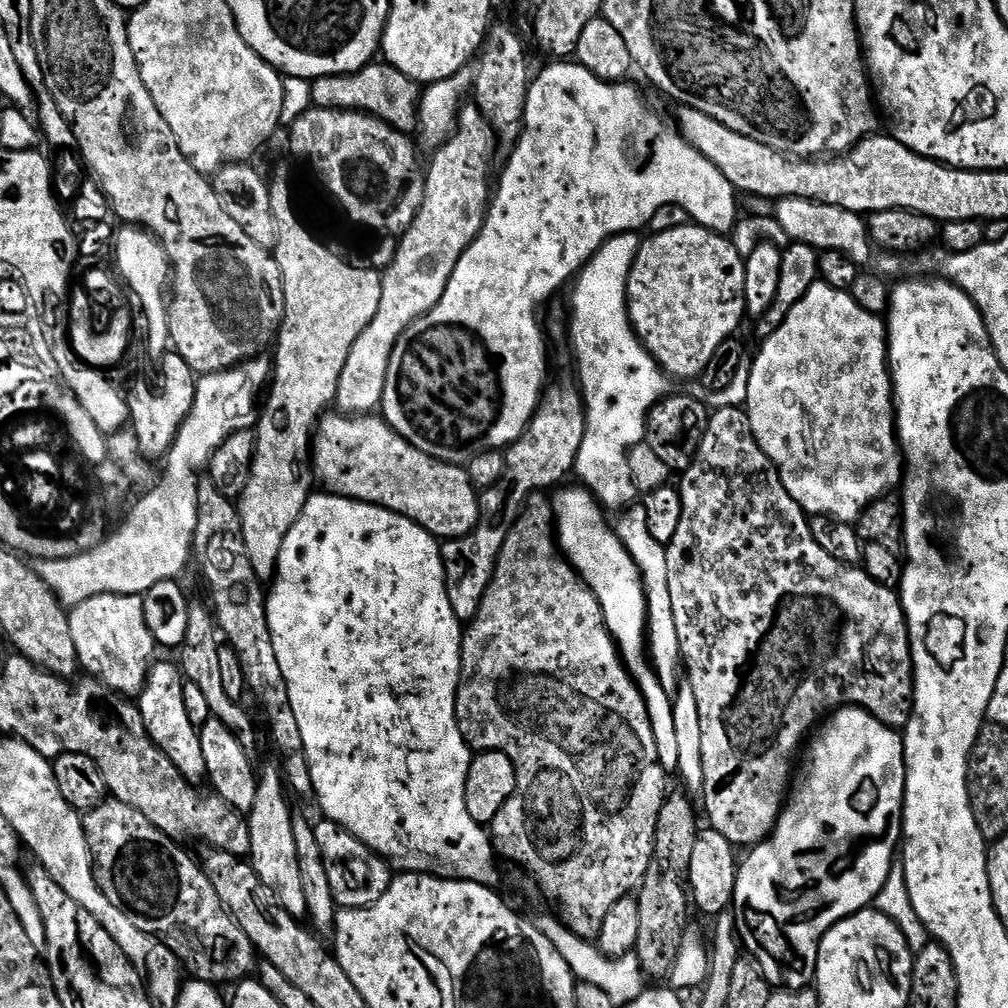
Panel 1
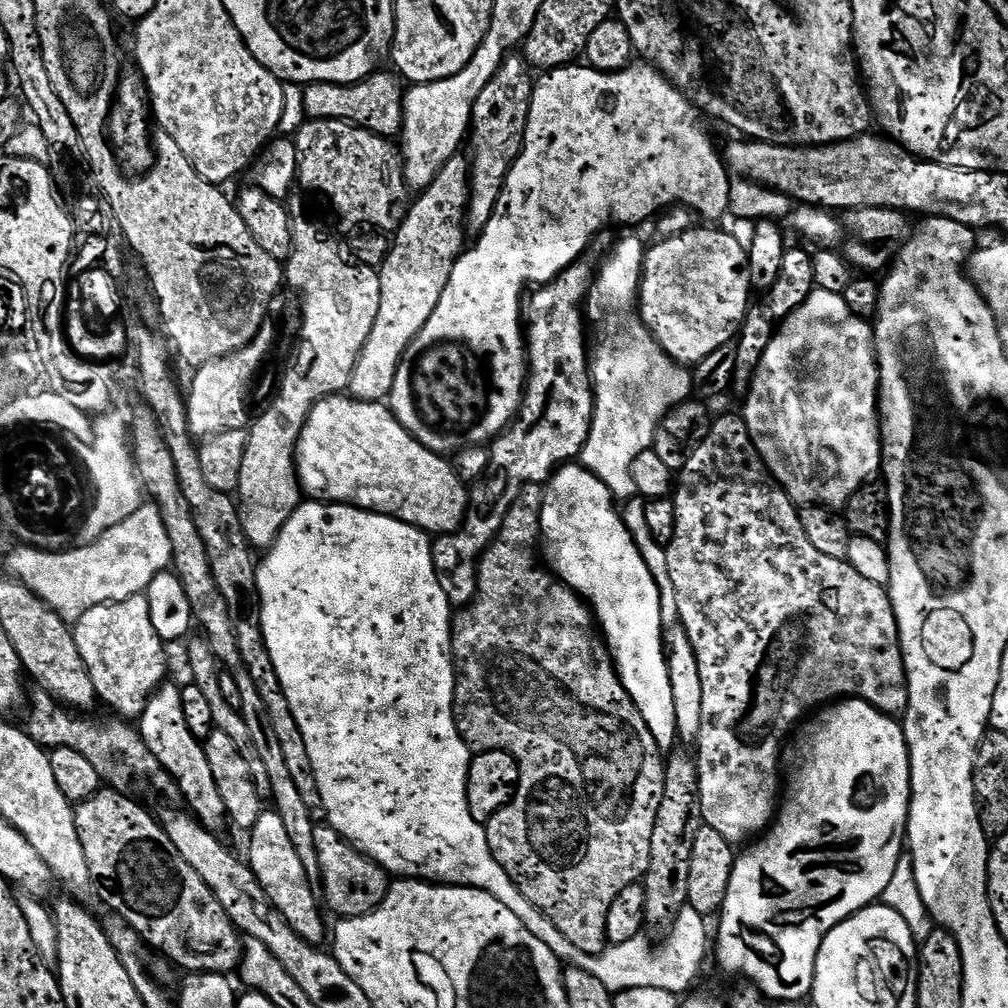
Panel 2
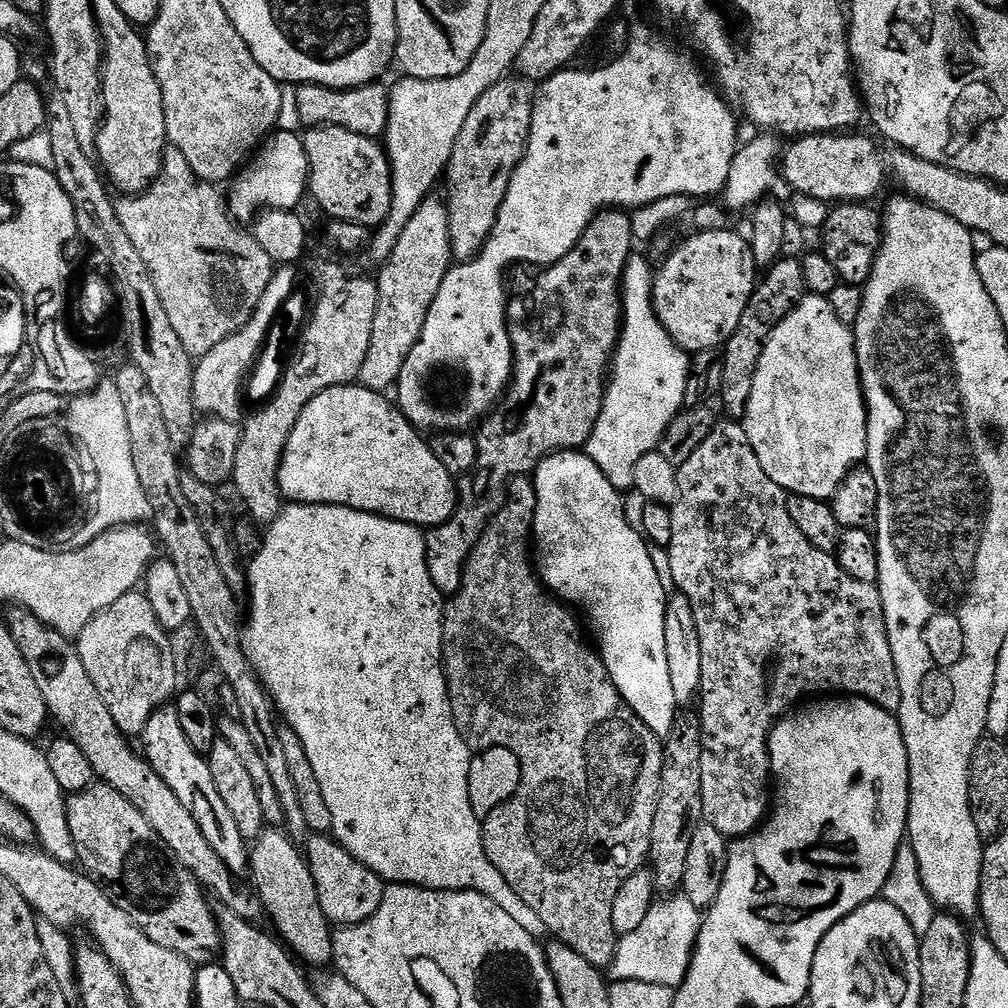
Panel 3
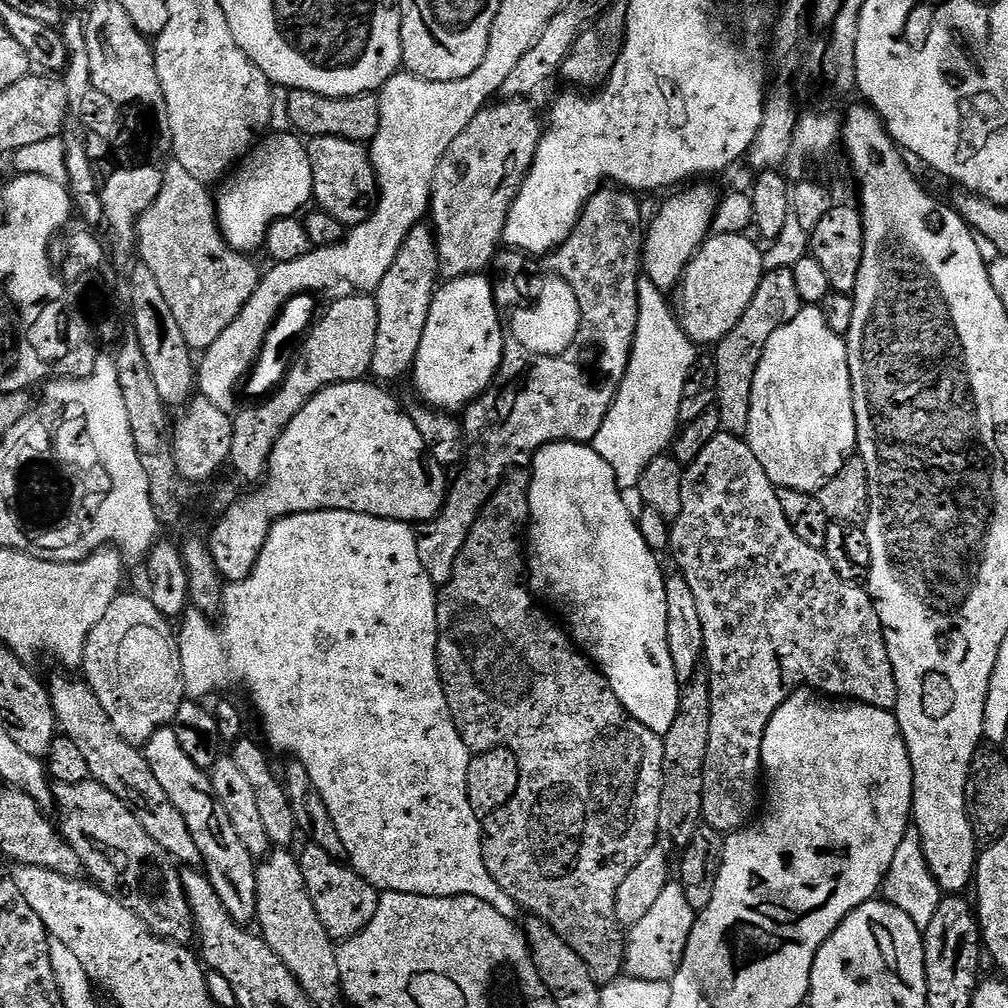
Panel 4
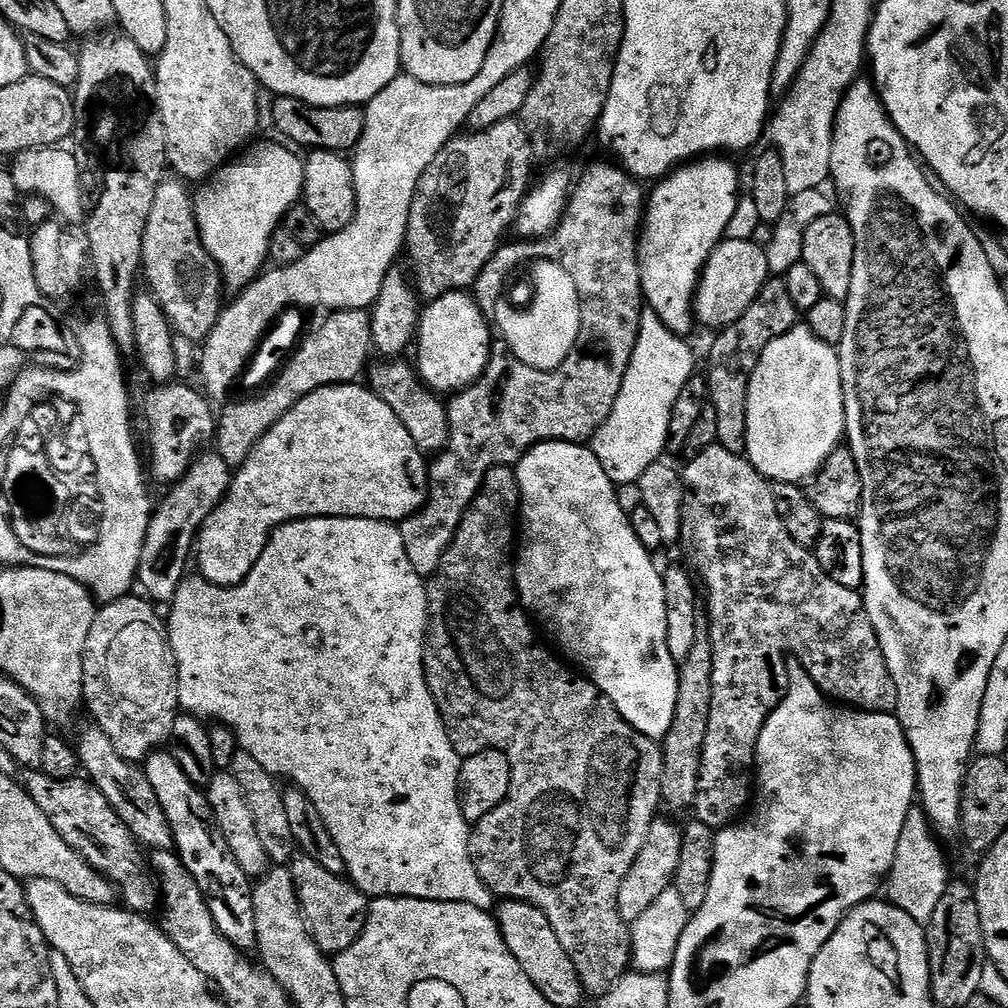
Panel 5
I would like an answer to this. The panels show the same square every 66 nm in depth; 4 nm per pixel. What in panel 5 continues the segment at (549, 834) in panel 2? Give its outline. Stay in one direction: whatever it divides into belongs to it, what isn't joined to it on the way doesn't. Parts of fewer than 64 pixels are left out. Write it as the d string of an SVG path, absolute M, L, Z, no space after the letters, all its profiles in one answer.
M515 467L491 468L484 479L482 491L477 494L472 505L466 510L462 518L462 526L458 526L458 534L454 542L450 542L442 558L442 566L426 584L428 639L424 642L424 673L426 682L430 686L430 694L434 694L434 702L444 716L444 725L453 744L457 746L476 744L472 746L496 748L504 752L510 762L512 785L508 791L508 798L494 810L490 810L490 814L486 814L486 818L478 821L470 832L470 854L482 882L486 882L486 886L493 894L508 892L504 894L511 894L513 897L528 901L535 908L540 908L542 914L550 918L550 926L554 926L554 934L558 934L558 942L562 942L562 950L570 954L570 962L574 962L574 970L578 970L578 978L582 982L585 993L603 994L614 986L614 982L622 979L632 963L632 929L629 921L624 920L622 914L618 914L618 890L622 890L622 878L630 874L630 866L634 866L642 846L646 846L650 826L658 818L659 812L656 811L661 811L660 787L662 786L664 754L657 741L629 726L626 718L618 714L614 702L610 702L610 698L602 694L600 687L591 678L569 667L551 647L548 649L546 645L540 644L535 630L532 629L533 621L529 613L524 611L524 605L521 604L520 597L516 594L514 545L518 540L519 506L520 487Z

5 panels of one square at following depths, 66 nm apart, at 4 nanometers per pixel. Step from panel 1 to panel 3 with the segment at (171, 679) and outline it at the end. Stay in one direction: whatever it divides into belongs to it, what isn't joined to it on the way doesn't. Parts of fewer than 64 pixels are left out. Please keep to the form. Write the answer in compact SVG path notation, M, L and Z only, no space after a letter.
M165 706L160 708L146 722L142 733L144 740L143 755L146 757L149 766L174 790L174 795L186 810L194 816L194 822L198 824L198 830L202 830L206 842L210 842L210 847L222 862L232 871L232 875L240 878L244 872L250 868L250 844L242 838L242 830L238 830L238 825L234 823L234 817L230 814L226 802L222 802L222 797L218 795L217 788L214 787L214 777L210 774L210 766L207 759L186 739L186 733L182 730L182 722L178 722L178 714L175 707Z

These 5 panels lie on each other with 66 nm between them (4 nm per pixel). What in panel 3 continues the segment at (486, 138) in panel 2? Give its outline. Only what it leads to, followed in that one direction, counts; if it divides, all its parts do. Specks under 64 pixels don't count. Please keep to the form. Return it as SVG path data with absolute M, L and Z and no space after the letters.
M505 78L490 86L490 90L474 102L470 118L466 118L466 126L462 126L462 134L458 134L458 142L450 154L446 169L446 203L452 255L460 262L473 260L490 238L498 210L508 193L510 178L520 165L524 147L528 145L534 88L523 78L512 79Z

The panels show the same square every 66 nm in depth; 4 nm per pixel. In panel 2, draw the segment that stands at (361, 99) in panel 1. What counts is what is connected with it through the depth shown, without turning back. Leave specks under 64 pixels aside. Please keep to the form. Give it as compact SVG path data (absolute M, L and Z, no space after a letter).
M377 70L356 84L318 82L307 85L303 89L305 117L309 120L341 120L347 124L356 124L359 128L365 128L385 138L399 137L404 126L406 88L391 71L389 72Z

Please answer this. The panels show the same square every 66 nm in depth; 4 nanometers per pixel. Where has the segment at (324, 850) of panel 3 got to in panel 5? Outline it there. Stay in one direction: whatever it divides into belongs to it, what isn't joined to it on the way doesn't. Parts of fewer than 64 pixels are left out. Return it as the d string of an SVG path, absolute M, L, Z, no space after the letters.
M307 854L293 860L290 871L300 899L300 909L304 911L304 920L321 950L329 954L350 950L350 946L358 942L368 921L369 897L359 892L351 880L330 874L322 862Z

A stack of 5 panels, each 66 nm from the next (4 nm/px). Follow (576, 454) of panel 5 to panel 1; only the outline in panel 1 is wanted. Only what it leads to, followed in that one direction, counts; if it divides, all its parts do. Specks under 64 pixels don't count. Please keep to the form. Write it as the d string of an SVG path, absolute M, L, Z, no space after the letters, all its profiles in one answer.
M583 486L576 488L561 487L554 496L554 536L558 541L558 547L566 557L569 564L575 568L576 573L583 578L586 586L596 595L602 606L604 620L607 622L610 634L620 649L620 658L624 661L625 668L640 688L644 695L644 701L650 714L650 722L654 730L654 742L658 742L658 758L665 773L672 774L678 769L678 733L674 727L674 710L672 709L673 697L662 686L662 682L656 676L649 653L646 651L646 633L648 631L648 599L644 593L644 583L640 577L638 566L634 558L626 550L619 536L616 535L615 527L604 521L605 509L599 500Z

